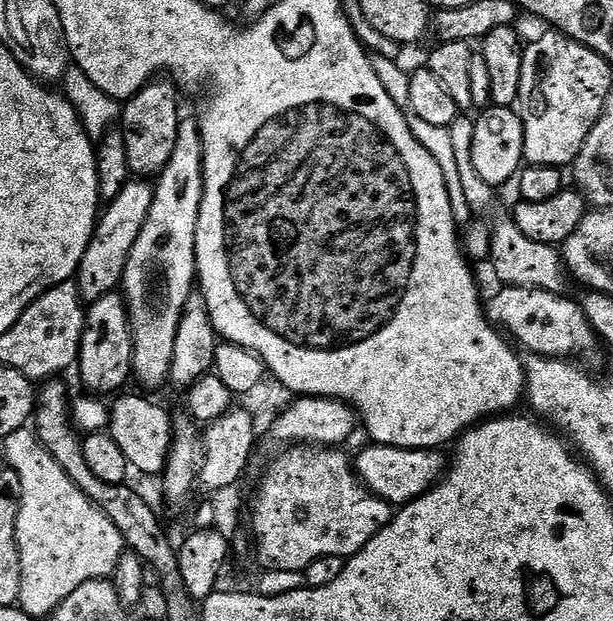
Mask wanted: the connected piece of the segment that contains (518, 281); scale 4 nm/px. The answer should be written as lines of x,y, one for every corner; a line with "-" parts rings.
500,215
490,224
490,264
498,281
505,287
542,289
545,292
560,294
566,288
568,274
562,262
561,253
550,244
534,242
521,233
513,217

